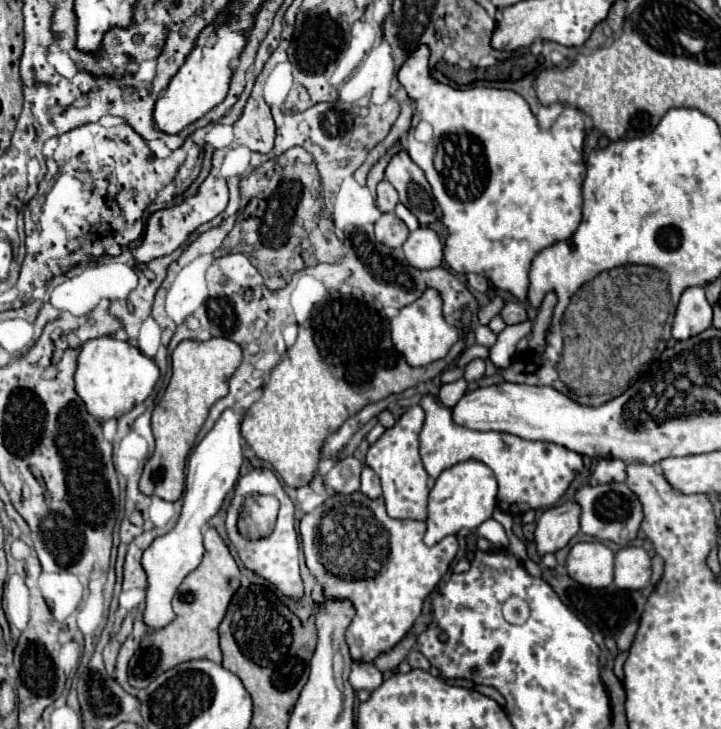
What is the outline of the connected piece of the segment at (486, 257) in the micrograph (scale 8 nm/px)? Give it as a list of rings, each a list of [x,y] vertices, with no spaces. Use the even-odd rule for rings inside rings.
[[[419,47],[399,69],[397,77],[401,85],[407,89],[407,95],[415,101],[413,125],[407,133],[407,153],[417,163],[443,209],[443,225],[449,229],[449,237],[445,243],[445,261],[457,273],[477,273],[487,277],[497,289],[515,295],[523,301],[529,311],[529,319],[519,325],[505,327],[497,335],[497,343],[489,349],[489,359],[497,369],[507,369],[515,355],[515,345],[531,331],[531,323],[535,311],[527,303],[527,287],[529,287],[529,269],[533,257],[559,241],[567,241],[581,223],[581,183],[585,179],[585,163],[583,163],[583,139],[585,125],[583,113],[575,107],[563,107],[557,123],[549,131],[541,131],[537,127],[537,117],[531,113],[527,101],[509,91],[509,89],[493,89],[493,87],[461,87],[455,89],[451,85],[443,85],[433,81],[429,75],[429,49]],[[425,121],[431,125],[433,135],[429,141],[419,141],[415,137],[417,125]],[[443,147],[443,163],[445,169],[439,173],[433,167],[433,159],[437,149]]]

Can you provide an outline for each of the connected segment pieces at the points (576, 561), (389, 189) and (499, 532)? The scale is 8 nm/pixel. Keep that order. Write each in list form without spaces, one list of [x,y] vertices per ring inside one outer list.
[[[599,541],[577,543],[567,557],[567,573],[591,589],[605,589],[613,583],[613,551]]]
[[[383,179],[383,181],[377,185],[377,207],[379,207],[379,211],[391,213],[397,203],[399,203],[399,199],[397,199],[395,187],[393,187],[389,181]]]
[[[495,519],[483,521],[483,523],[477,527],[477,533],[479,533],[481,537],[485,537],[487,541],[491,541],[497,549],[507,549],[507,545],[509,545],[509,539],[507,539],[507,533],[505,533],[503,525],[497,523]]]

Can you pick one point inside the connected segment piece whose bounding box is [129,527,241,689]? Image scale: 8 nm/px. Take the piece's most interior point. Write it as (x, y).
(201, 601)

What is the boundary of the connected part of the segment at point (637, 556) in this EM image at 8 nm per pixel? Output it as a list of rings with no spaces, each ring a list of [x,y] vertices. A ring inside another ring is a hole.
[[[623,547],[615,555],[615,585],[625,591],[639,591],[651,579],[651,557],[641,547]]]

